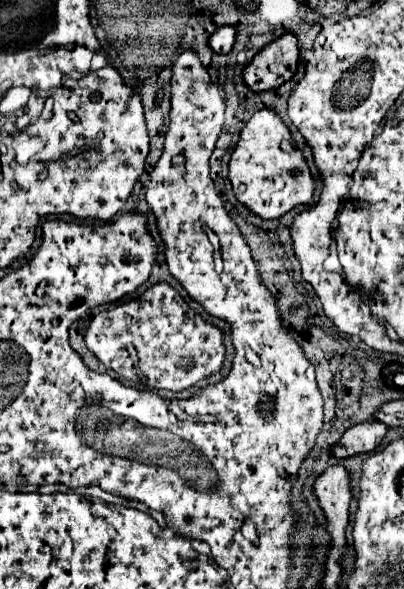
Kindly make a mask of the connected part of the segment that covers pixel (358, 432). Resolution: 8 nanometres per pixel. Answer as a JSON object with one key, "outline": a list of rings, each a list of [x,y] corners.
{"outline":[[[377,420],[355,424],[343,432],[337,444],[331,446],[331,456],[349,458],[349,456],[373,452],[381,444],[385,432],[387,432],[387,426]]]}

